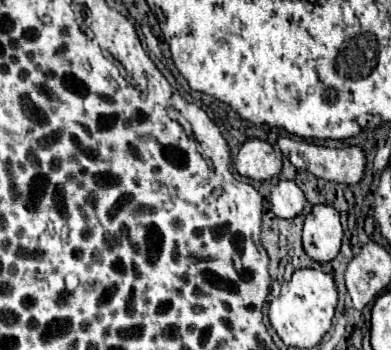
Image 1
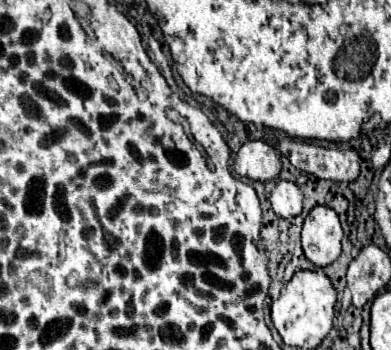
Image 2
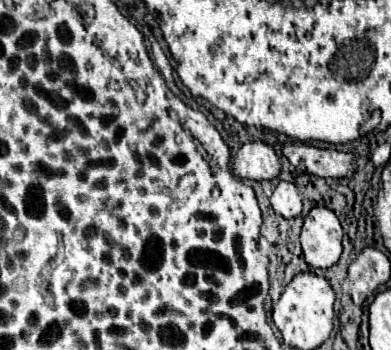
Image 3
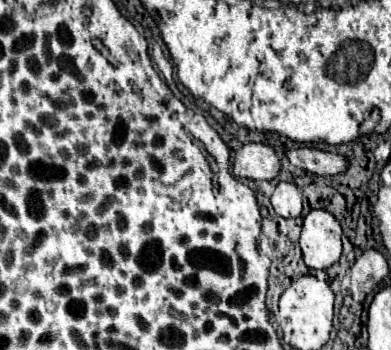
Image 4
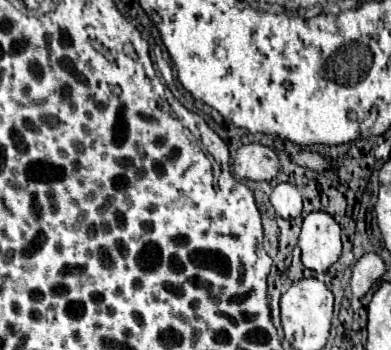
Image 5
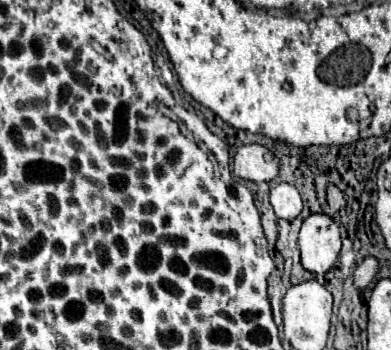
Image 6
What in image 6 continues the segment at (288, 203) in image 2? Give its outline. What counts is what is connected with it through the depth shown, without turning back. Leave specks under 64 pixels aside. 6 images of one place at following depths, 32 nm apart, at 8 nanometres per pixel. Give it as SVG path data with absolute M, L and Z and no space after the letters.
M276 184L270 192L270 204L278 218L294 220L302 212L300 192L292 184Z

